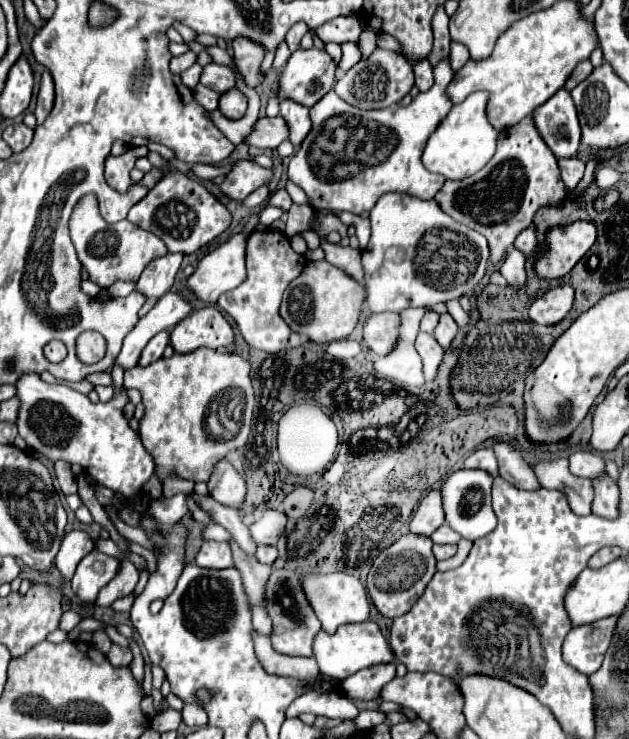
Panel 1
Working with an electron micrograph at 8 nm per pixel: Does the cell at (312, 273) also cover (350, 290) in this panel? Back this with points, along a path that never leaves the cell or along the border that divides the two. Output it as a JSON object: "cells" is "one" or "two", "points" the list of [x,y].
{"cells":"one","points":[[330,281]]}

